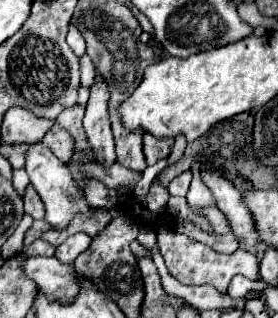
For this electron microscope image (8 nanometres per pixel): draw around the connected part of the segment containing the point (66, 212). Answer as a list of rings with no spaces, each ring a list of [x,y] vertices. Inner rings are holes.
[[[33,144],[29,148],[25,170],[27,170],[29,178],[31,178],[31,184],[35,186],[35,190],[39,192],[39,196],[41,196],[41,200],[45,204],[45,220],[51,224],[51,228],[63,230],[63,228],[69,226],[69,222],[77,214],[83,214],[83,216],[93,214],[93,208],[87,204],[85,196],[79,194],[79,190],[75,190],[75,178],[71,178],[71,172],[67,170],[67,166],[59,158],[55,158],[51,154],[51,150],[47,150],[45,146]]]

